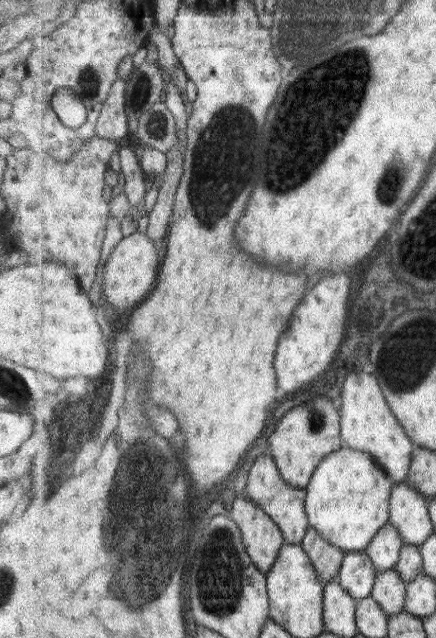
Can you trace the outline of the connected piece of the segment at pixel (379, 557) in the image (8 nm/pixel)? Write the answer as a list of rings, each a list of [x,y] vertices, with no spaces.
[[[392,521],[380,531],[373,543],[365,550],[375,560],[376,566],[381,570],[390,570],[401,561],[402,549],[408,544]]]

